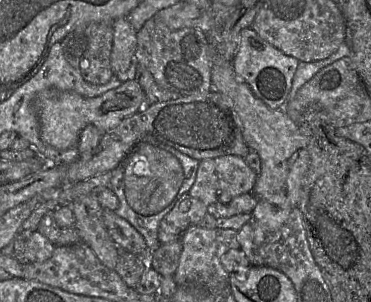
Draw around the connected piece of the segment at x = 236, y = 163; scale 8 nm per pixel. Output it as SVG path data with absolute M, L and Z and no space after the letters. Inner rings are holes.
M224 155L204 159L198 163L195 180L188 194L202 201L209 206L211 210L211 206L214 206L216 203L228 203L241 194L253 193L257 177L258 173L247 165L245 158L234 155Z

